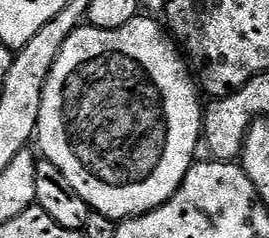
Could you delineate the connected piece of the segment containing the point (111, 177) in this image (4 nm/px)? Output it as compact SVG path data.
M140 17L129 21L129 25L112 31L97 29L90 25L77 28L65 41L43 90L39 130L37 132L37 144L39 143L40 147L38 147L38 150L41 155L41 150L43 150L42 158L51 163L57 170L66 174L71 188L81 197L85 197L85 201L90 205L92 211L116 221L134 219L136 215L144 215L147 211L157 209L165 201L169 201L177 188L183 184L183 178L187 175L191 164L196 162L195 146L198 143L200 146L201 136L203 135L205 107L204 104L199 104L200 88L189 70L188 60L181 54L180 48L169 38L168 32L162 26L160 27L153 20Z

